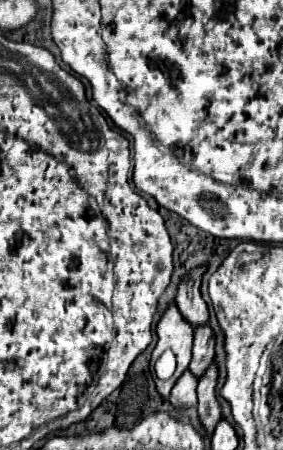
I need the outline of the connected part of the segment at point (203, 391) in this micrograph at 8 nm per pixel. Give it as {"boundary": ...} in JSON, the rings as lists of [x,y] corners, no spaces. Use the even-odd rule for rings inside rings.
{"boundary":[[[212,362],[198,384],[198,414],[200,422],[206,426],[208,432],[212,432],[218,420],[222,418],[220,402],[216,398],[216,384],[218,384],[218,366],[216,362]]]}

